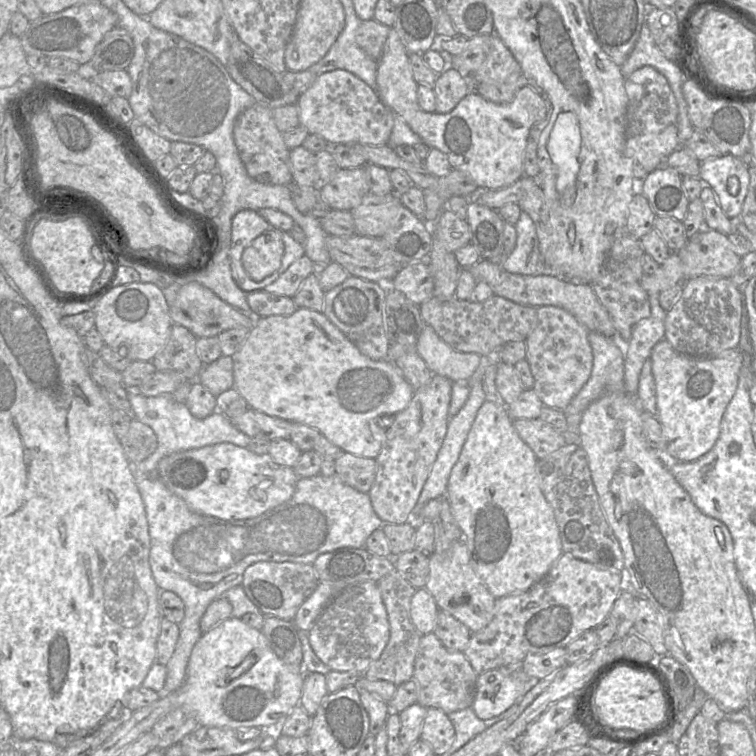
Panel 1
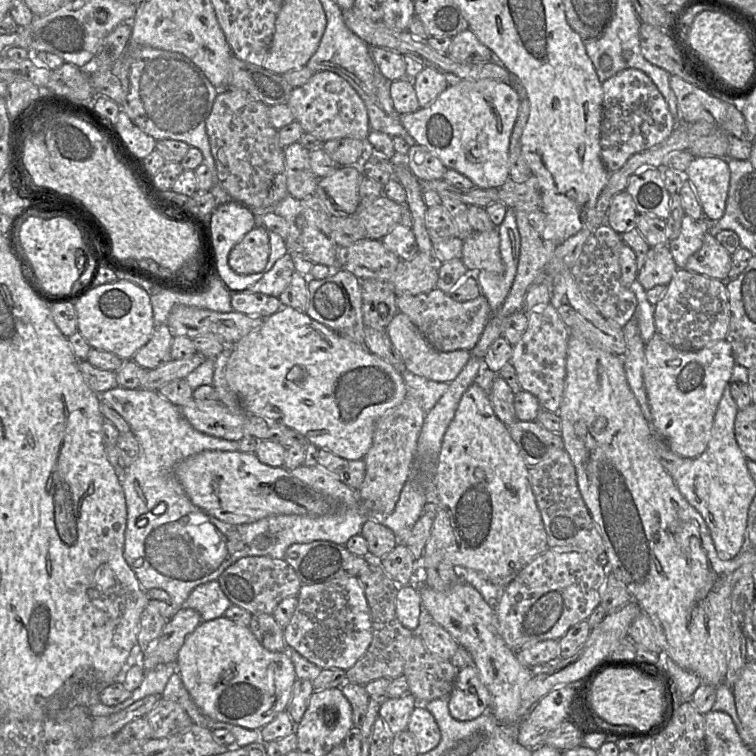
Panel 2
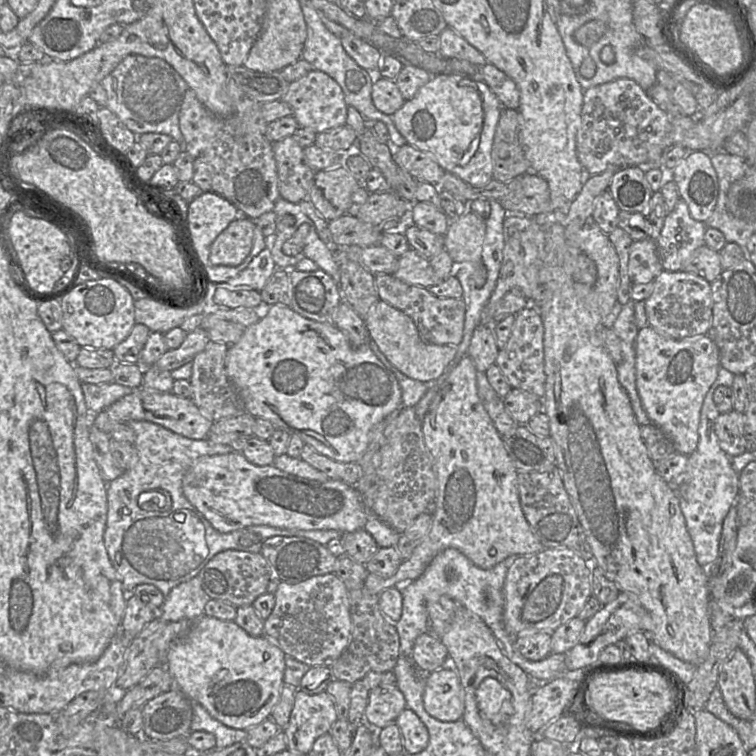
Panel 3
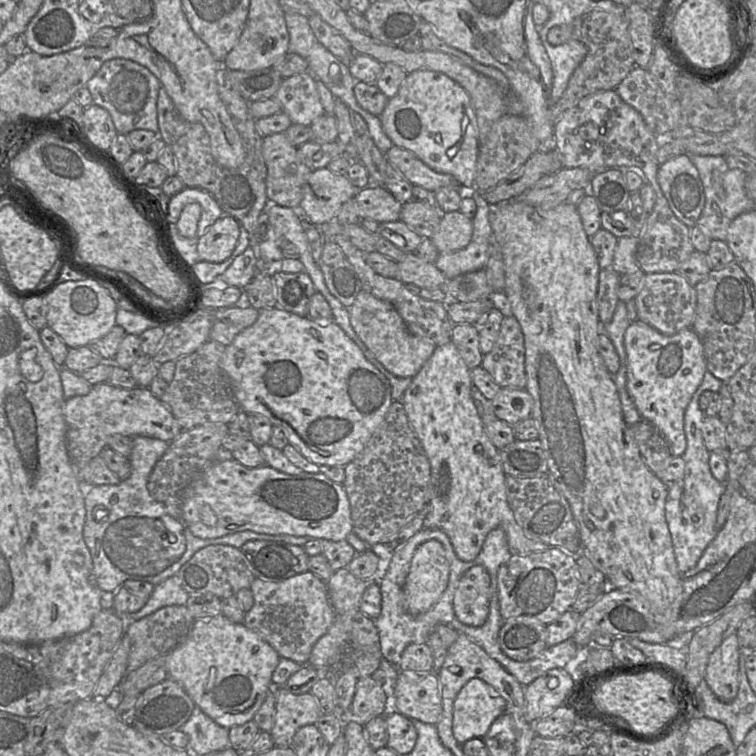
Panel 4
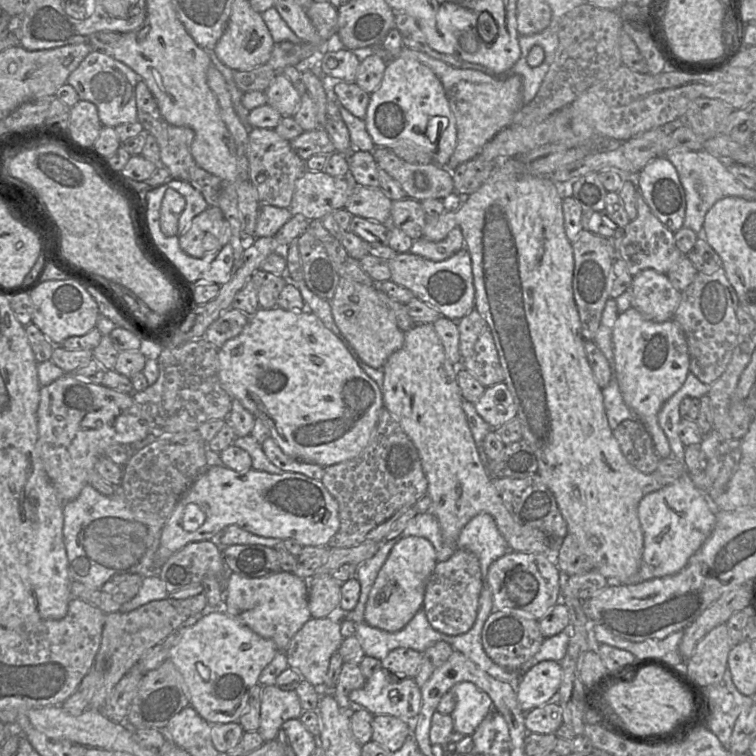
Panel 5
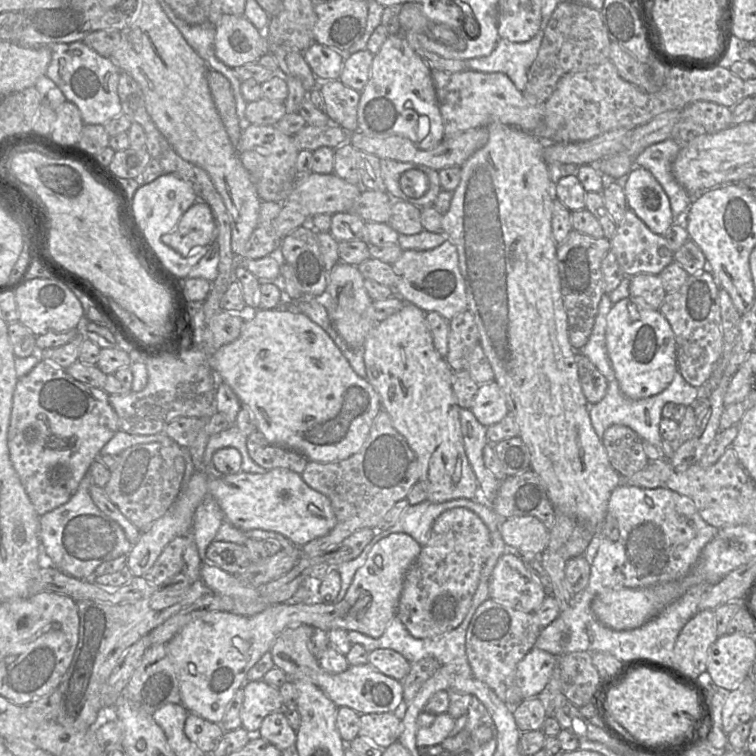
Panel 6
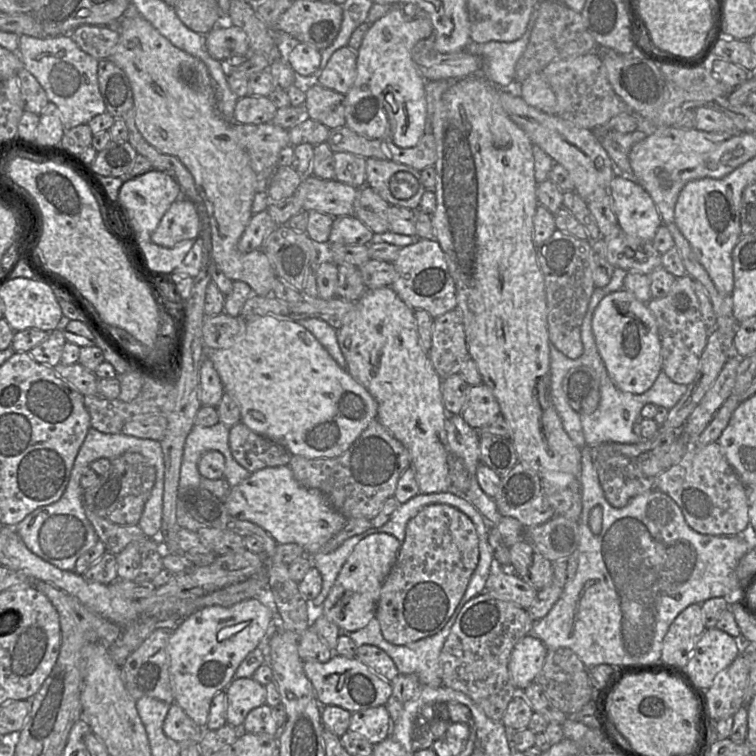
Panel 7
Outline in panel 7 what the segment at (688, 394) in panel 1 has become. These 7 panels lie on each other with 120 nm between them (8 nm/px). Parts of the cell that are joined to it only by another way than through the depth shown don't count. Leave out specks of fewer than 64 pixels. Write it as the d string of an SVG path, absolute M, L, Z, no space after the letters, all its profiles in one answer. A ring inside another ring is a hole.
M625 289L607 294L592 317L592 332L598 352L618 389L642 394L662 372L661 342L652 312L645 303Z

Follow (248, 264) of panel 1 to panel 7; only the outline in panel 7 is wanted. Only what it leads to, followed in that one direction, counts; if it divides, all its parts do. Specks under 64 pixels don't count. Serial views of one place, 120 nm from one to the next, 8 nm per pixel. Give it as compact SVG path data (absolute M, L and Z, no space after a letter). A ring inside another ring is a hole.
M178 198L167 209L151 234L151 241L172 248L185 240L201 235L201 218L195 204L187 198Z

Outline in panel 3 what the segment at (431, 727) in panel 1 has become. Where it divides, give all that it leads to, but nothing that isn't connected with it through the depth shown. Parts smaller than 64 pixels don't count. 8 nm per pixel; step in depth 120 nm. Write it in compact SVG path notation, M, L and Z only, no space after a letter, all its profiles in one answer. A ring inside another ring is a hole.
M405 708L395 720L395 724L399 727L406 754L416 754L427 747L428 729L413 710Z

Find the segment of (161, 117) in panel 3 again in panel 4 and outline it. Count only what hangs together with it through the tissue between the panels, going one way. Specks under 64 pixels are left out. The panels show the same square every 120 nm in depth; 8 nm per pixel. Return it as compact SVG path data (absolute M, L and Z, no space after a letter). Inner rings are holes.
M122 58L106 61L86 84L93 103L109 112L118 134L123 135L144 129L159 136L157 98L160 87L159 80L146 67Z

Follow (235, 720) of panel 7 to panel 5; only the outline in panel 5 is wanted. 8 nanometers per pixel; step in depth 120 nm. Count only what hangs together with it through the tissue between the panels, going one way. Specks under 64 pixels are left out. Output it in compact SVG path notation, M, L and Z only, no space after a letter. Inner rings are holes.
M276 684L264 685L261 689L259 734L265 741L275 740L282 724L289 719L298 719L304 710L295 691L287 691Z

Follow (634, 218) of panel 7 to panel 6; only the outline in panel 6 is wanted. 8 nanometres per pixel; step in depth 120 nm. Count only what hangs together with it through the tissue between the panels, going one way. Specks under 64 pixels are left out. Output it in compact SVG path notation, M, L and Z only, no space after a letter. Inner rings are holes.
M634 167L624 186L628 209L655 234L664 236L675 223L670 199L653 174Z

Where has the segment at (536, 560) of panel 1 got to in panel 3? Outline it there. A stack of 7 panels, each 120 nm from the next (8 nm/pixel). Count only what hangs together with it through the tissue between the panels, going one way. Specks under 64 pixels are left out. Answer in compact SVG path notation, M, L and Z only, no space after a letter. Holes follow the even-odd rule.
M467 356L462 357L449 371L430 383L428 391L432 387L437 387L437 391L421 420L424 442L432 455L437 480L436 510L432 514L431 527L411 556L402 561L393 576L381 578L373 574L368 575L363 589L370 595L379 595L387 588L404 589L419 578L433 559L447 548L457 549L482 569L491 569L506 559L533 555L544 549L522 511L517 488L518 472L507 453L502 436L478 395L477 369L473 361Z

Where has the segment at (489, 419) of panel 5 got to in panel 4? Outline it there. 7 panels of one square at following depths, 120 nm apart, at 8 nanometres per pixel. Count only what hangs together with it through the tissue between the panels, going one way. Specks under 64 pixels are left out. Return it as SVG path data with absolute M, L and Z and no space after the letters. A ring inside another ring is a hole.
M501 387L491 400L494 415L511 426L530 417L532 398L525 389Z

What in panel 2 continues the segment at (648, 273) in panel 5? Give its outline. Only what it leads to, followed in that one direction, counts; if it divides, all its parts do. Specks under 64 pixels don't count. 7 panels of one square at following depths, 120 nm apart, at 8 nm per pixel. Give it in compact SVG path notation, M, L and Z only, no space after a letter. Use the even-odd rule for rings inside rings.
M678 269L666 286L663 298L654 305L654 323L659 333L674 348L692 352L725 340L730 325L726 281Z

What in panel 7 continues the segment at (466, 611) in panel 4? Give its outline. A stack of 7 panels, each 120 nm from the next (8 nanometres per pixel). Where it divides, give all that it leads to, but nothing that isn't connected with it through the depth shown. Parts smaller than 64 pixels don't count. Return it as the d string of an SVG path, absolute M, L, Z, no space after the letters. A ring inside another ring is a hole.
M430 504L409 520L396 560L383 582L376 605L378 620L385 640L395 645L415 642L438 633L455 614L479 562L479 536L473 521L447 504Z

